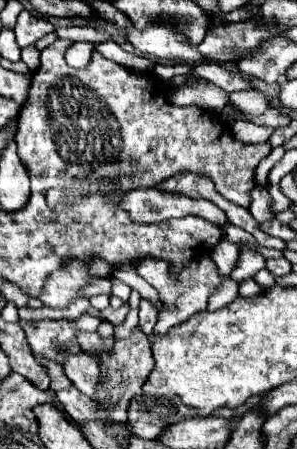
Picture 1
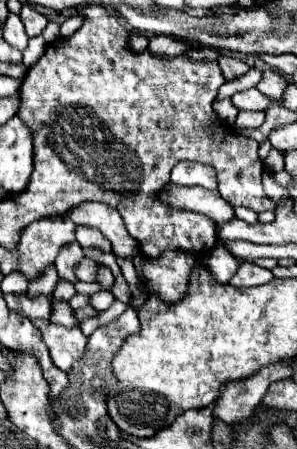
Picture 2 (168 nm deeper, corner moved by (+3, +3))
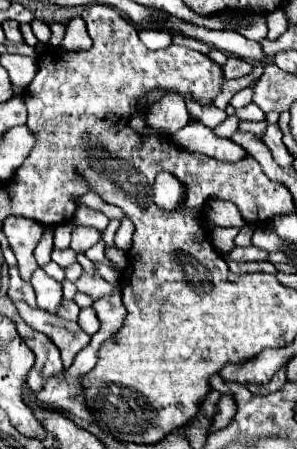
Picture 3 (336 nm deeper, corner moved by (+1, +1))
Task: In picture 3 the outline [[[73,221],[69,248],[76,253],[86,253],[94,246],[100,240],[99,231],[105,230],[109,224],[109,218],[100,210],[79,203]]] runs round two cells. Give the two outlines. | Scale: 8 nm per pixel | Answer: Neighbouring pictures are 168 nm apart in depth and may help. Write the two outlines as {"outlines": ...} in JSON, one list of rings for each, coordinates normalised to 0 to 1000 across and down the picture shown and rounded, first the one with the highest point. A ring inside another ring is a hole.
{"outlines":[[[[266,452],[246,492],[249,499],[303,503],[333,514],[354,512],[367,499],[367,486],[337,472],[337,468],[300,463],[286,454]]],[[[249,499],[232,552],[256,563],[290,563],[306,548],[337,535],[340,521],[323,508]]]]}

